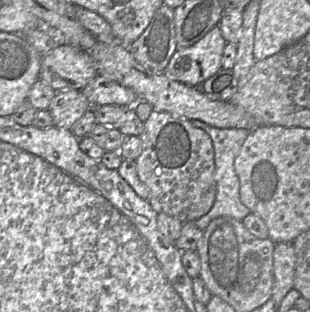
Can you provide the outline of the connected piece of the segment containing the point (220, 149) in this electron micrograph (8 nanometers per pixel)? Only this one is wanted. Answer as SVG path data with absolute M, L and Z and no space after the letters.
M190 120L190 122L193 126L204 130L212 139L215 151L215 181L217 185L214 205L206 215L196 220L195 223L204 230L211 220L221 216L230 216L243 221L251 211L242 203L240 198L240 180L235 171L235 160L250 131L242 128L216 128L201 120Z

